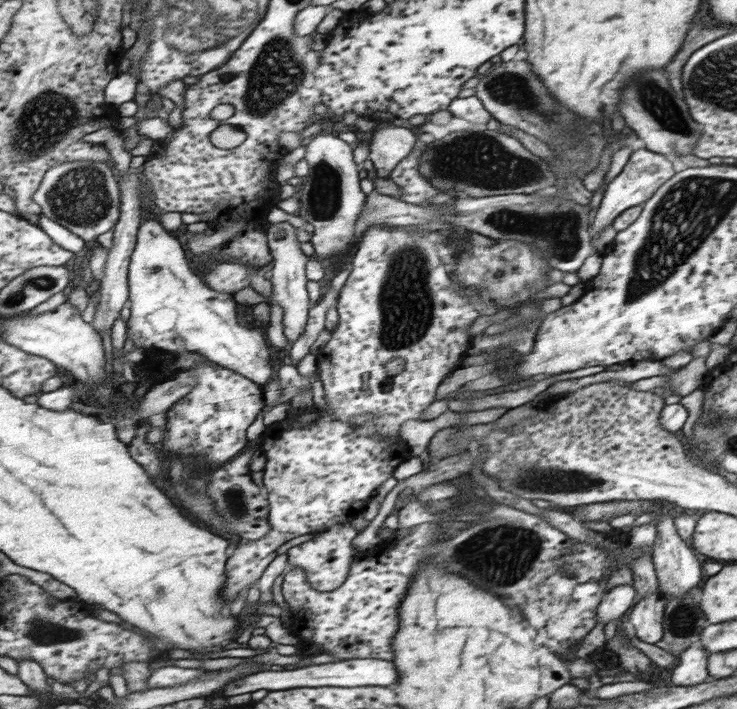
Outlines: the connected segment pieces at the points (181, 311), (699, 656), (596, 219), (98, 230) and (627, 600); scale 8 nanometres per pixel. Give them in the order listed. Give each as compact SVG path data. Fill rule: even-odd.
M145 221L132 254L128 272L131 313L127 338L134 344L161 351L195 351L232 374L244 376L261 389L271 382L273 368L261 330L249 330L235 322L230 294L210 289L198 271L191 270L183 244L160 222Z
M697 644L681 652L679 662L671 669L669 682L678 687L693 686L702 683L709 677L709 657Z
M643 147L632 150L629 160L627 160L621 172L605 187L601 204L597 206L597 210L594 211L595 214L592 215L590 233L592 235L599 235L604 229L607 229L614 223L614 220L617 219L617 216L621 215L623 211L646 203L646 201L651 199L651 196L666 183L666 180L671 179L675 174L671 161L665 156Z
M87 160L79 163L61 164L59 168L51 168L51 171L47 172L42 186L35 194L35 202L38 202L42 207L42 214L45 214L47 219L65 226L70 232L77 234L86 242L93 242L101 234L116 228L122 215L122 188L120 188L117 173L118 171L113 165L105 162Z
M617 584L603 594L601 601L594 609L597 622L607 624L625 614L633 606L635 590L632 584Z

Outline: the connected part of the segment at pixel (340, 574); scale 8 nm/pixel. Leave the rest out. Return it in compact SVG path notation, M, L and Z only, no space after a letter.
M349 524L333 525L324 531L314 534L309 541L292 546L286 550L286 562L293 564L295 568L301 568L305 572L307 584L317 592L335 590L347 579L351 562L357 556L358 551L351 545L351 540L358 532Z

